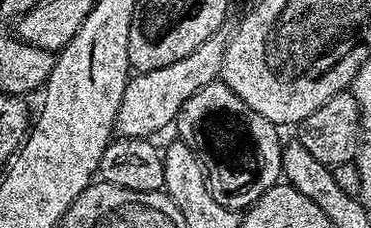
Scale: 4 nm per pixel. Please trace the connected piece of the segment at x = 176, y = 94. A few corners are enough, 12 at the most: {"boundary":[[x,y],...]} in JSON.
{"boundary":[[217,31],[188,57],[137,72],[115,132],[154,137],[184,101],[221,76],[230,36]]}

